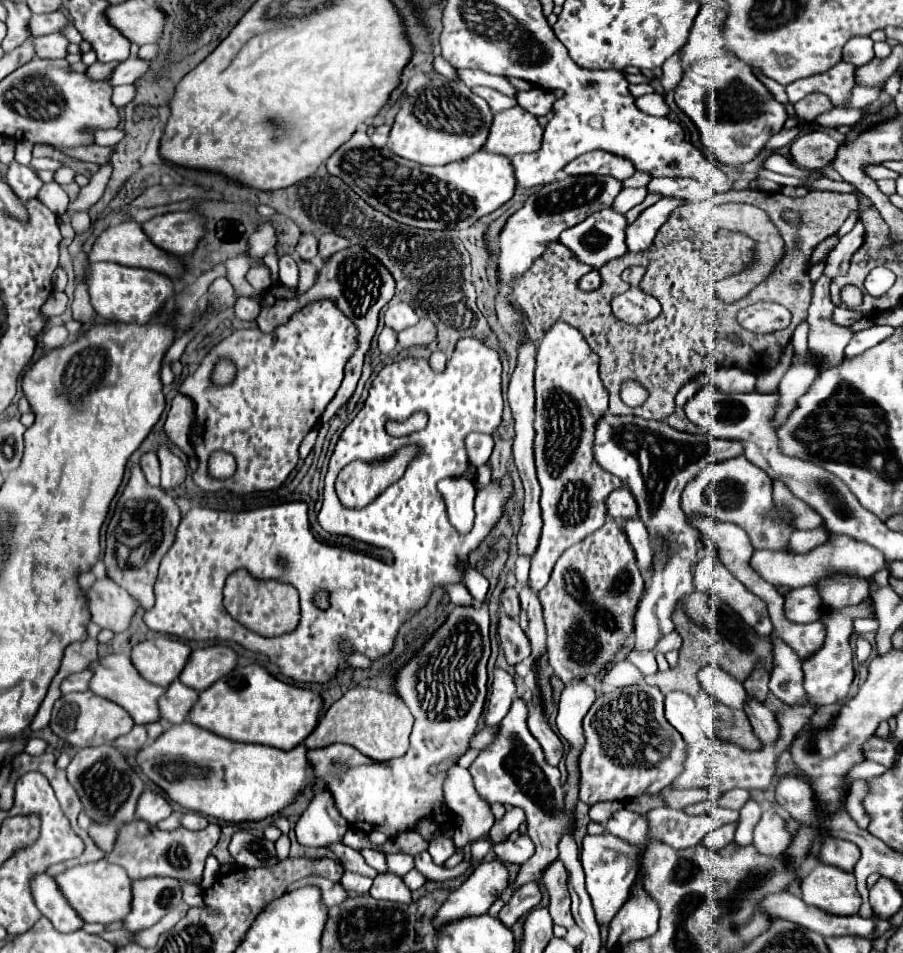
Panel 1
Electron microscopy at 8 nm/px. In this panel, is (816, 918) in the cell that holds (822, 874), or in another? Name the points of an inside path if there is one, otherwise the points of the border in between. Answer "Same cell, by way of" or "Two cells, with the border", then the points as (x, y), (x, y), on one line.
Two cells, with the border (799, 895), (807, 905), (822, 909), (825, 913), (835, 914), (836, 916), (858, 914)

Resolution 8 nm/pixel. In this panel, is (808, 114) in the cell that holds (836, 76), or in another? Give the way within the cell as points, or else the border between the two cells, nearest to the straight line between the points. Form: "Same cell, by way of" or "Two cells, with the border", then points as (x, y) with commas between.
Two cells, with the border (794, 104), (797, 103), (797, 101), (803, 99), (803, 97), (806, 97), (809, 93), (824, 93), (833, 102), (834, 106)

